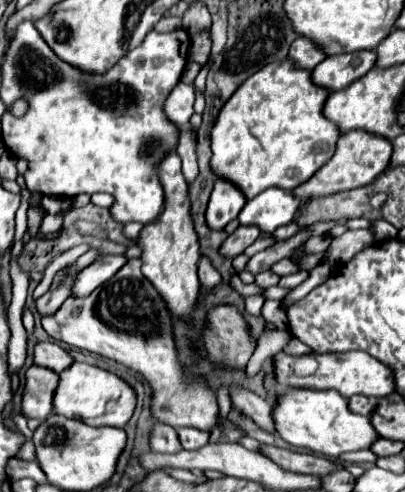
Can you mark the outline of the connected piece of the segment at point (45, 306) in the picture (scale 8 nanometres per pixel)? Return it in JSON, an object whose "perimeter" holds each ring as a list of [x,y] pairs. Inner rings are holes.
{"perimeter":[[[76,271],[68,273],[62,283],[58,285],[56,291],[48,291],[44,293],[38,301],[36,301],[36,307],[40,311],[40,315],[50,315],[50,313],[56,313],[56,309],[70,297],[70,291],[72,291],[72,281],[76,281]]]}

